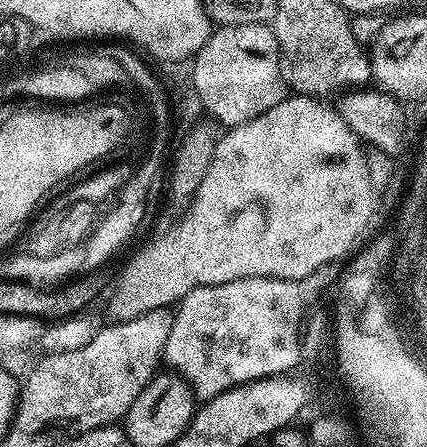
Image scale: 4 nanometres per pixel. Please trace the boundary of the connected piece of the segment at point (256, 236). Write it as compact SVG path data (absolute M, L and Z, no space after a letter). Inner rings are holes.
M297 94L287 95L279 104L276 106L272 106L268 109L264 114L260 114L256 118L252 118L248 121L247 124L241 124L240 126L236 126L235 128L223 131L224 134L221 133L220 139L217 141L215 146L215 154L214 160L211 165L208 166L208 172L204 176L204 180L200 182L199 189L196 190L194 199L189 204L189 207L185 209L181 213L182 221L179 224L174 224L170 229L167 230L163 236L158 236L154 241L151 242L147 248L142 248L138 253L135 254L134 257L131 258L130 261L126 264L126 269L122 272L122 277L117 280L113 285L112 291L109 293L110 296L110 317L111 321L117 322L119 320L131 320L132 318L136 318L140 314L144 314L148 310L156 310L157 308L170 308L171 306L177 305L178 301L184 299L188 293L192 290L196 290L200 286L216 286L217 284L223 284L224 282L232 282L233 280L239 280L240 278L276 278L277 280L305 280L306 277L312 276L318 273L321 273L321 268L325 266L325 264L330 264L333 260L341 261L343 258L349 257L351 253L355 251L363 243L362 235L365 234L366 231L370 228L370 223L374 220L374 195L376 195L376 189L374 187L374 183L370 181L370 171L368 170L368 156L364 151L362 153L362 148L364 149L363 141L359 139L359 136L355 134L352 130L349 129L349 126L345 124L344 118L341 116L339 109L337 107L332 106L329 108L329 103L323 102L321 99L315 98L313 96L299 96Z

